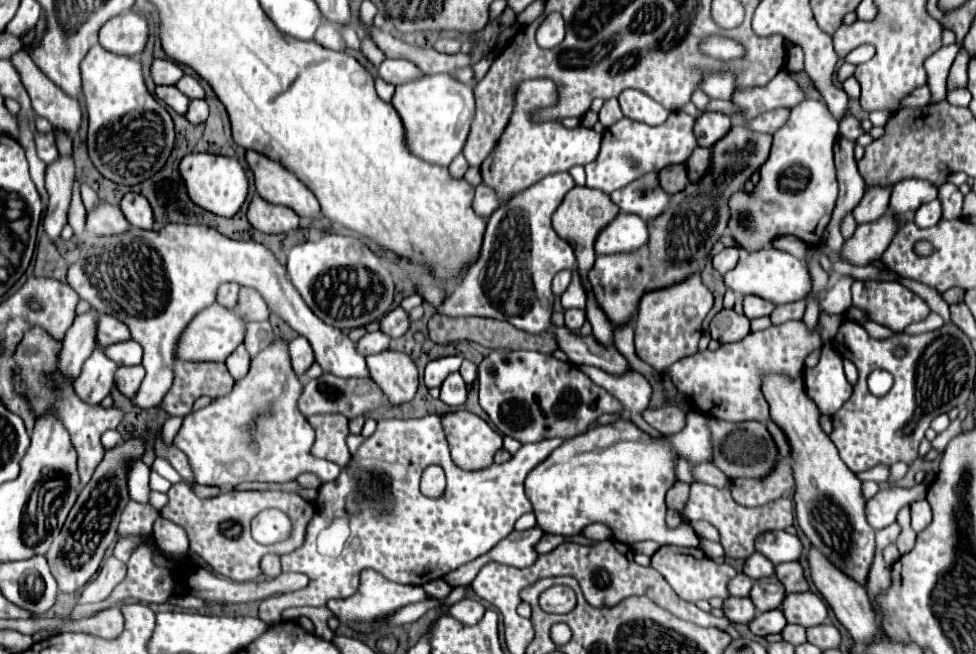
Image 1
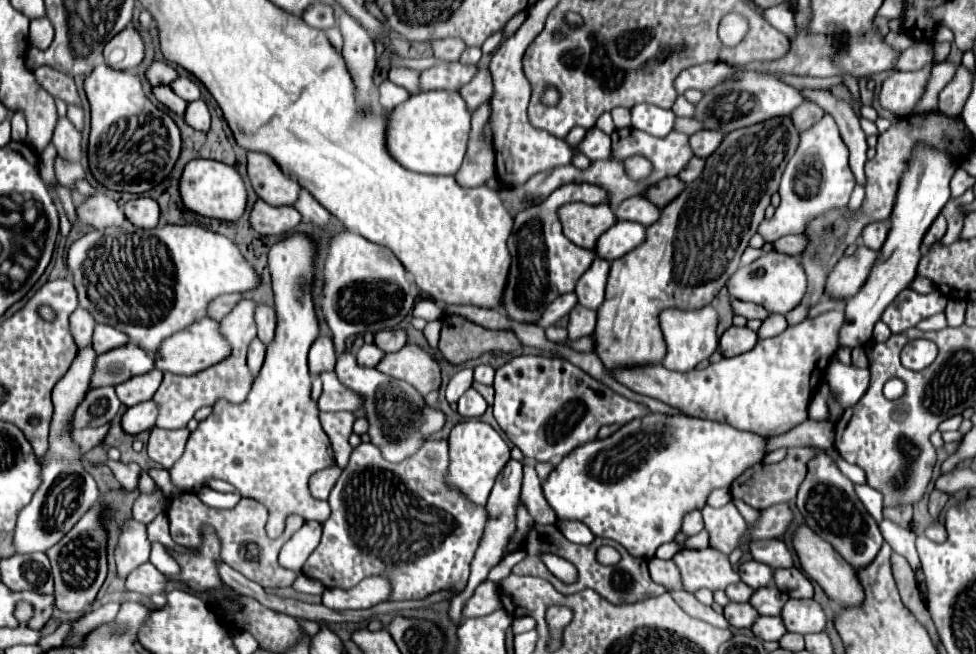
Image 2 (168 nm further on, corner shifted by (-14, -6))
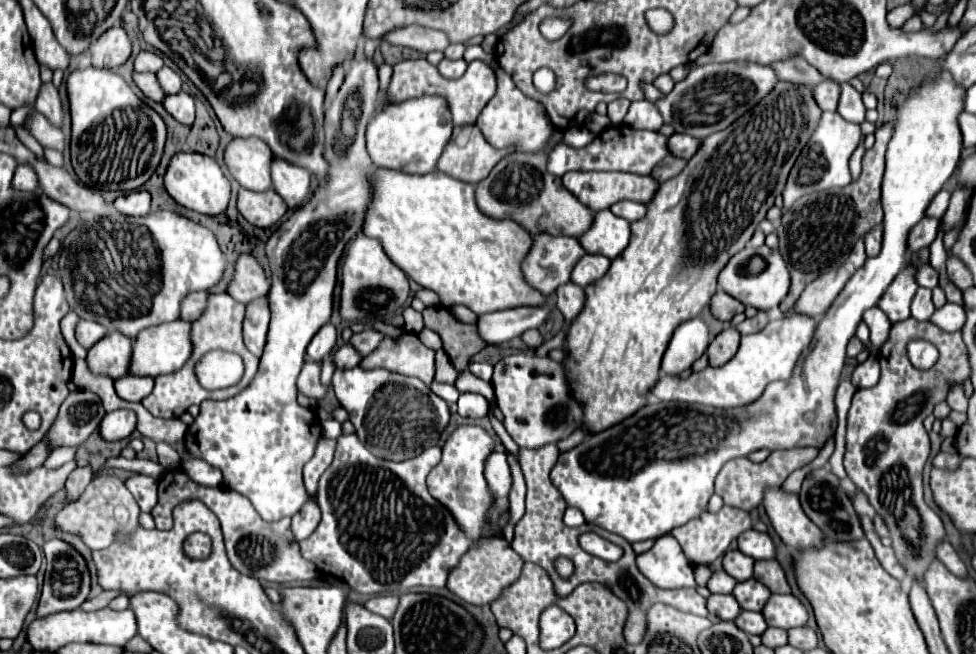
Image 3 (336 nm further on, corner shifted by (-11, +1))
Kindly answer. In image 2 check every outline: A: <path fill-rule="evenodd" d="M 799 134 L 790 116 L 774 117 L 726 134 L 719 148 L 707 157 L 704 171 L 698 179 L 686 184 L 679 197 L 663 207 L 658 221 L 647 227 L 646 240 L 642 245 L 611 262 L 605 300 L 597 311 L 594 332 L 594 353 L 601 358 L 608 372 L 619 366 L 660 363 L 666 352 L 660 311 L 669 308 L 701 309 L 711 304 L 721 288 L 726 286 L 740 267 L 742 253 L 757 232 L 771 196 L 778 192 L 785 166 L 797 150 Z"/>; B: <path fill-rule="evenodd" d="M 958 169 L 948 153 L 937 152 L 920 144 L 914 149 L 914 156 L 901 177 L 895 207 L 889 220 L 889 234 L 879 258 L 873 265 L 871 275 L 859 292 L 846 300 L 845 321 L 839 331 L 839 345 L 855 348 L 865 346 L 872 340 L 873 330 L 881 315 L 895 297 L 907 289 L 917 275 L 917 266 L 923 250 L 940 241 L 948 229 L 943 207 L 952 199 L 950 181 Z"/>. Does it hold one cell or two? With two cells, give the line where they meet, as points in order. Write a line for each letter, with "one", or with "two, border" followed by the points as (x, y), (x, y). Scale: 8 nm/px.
A: one
B: two, border (941, 214), (934, 219), (922, 236), (921, 246), (924, 249)

